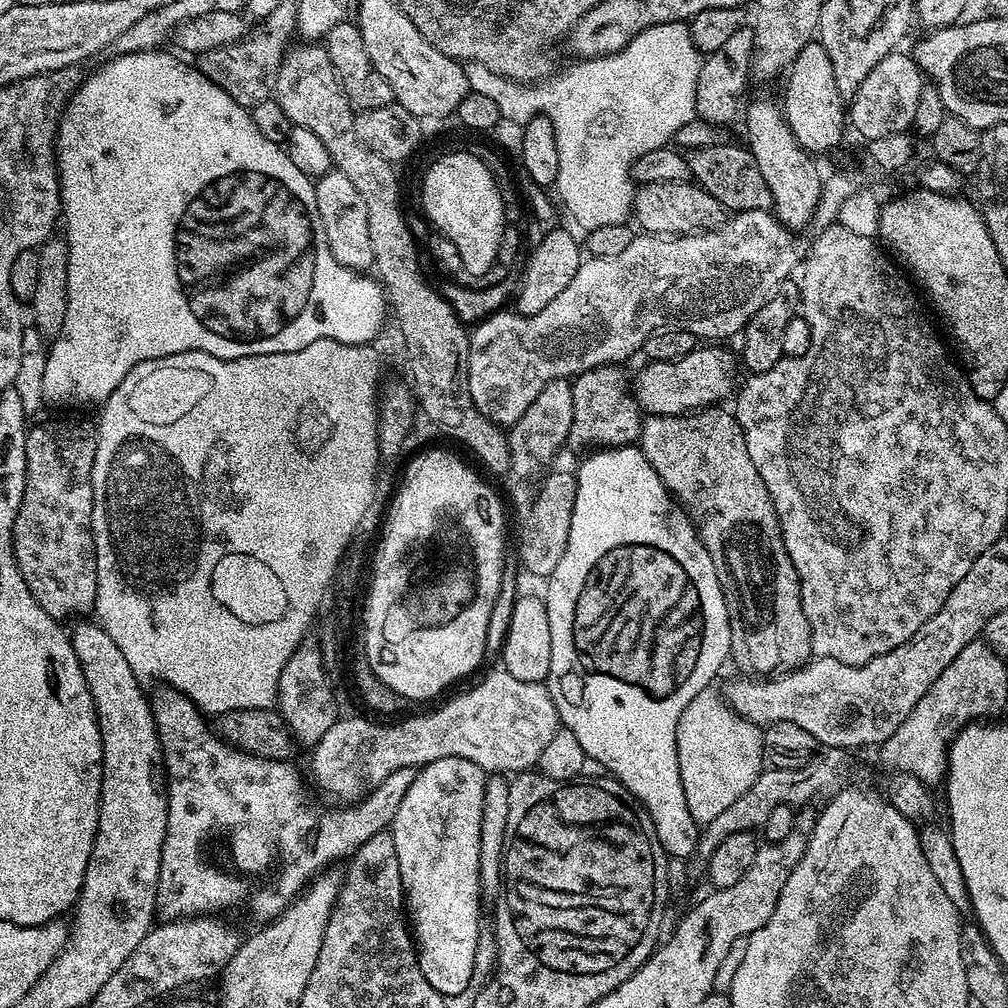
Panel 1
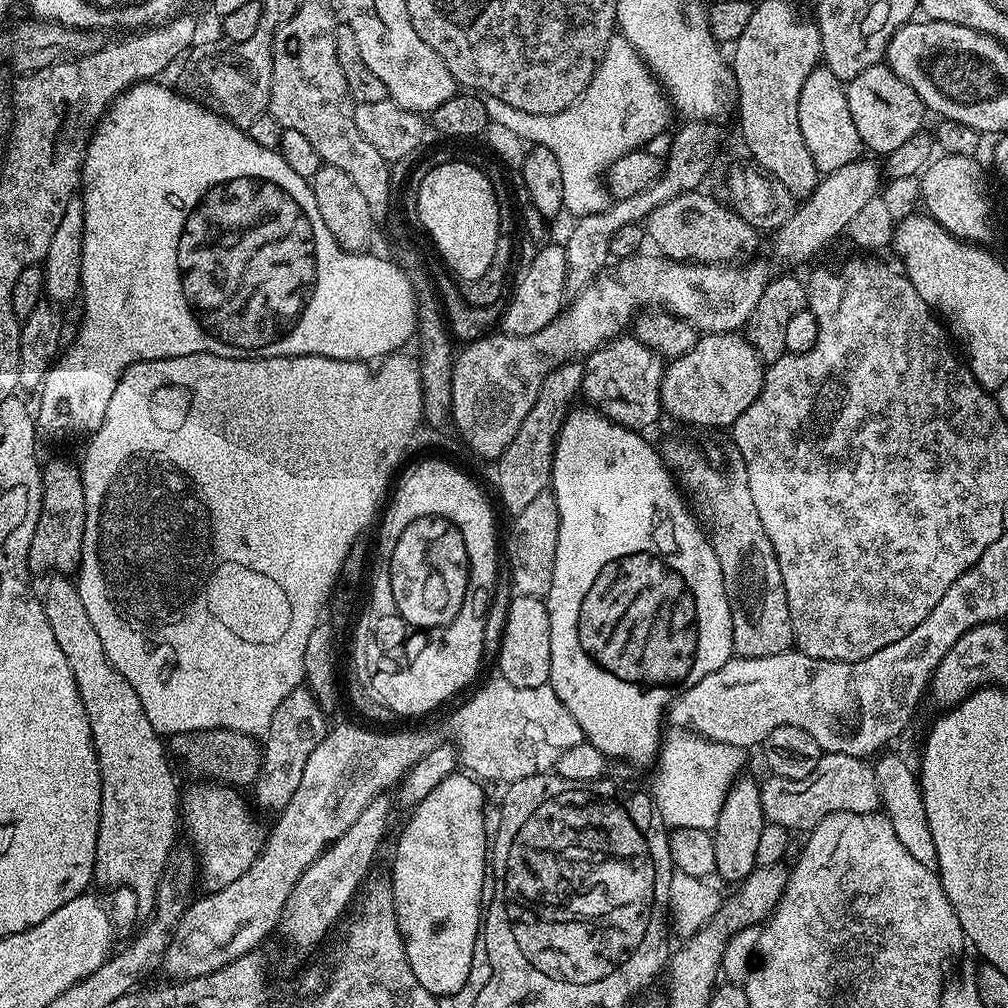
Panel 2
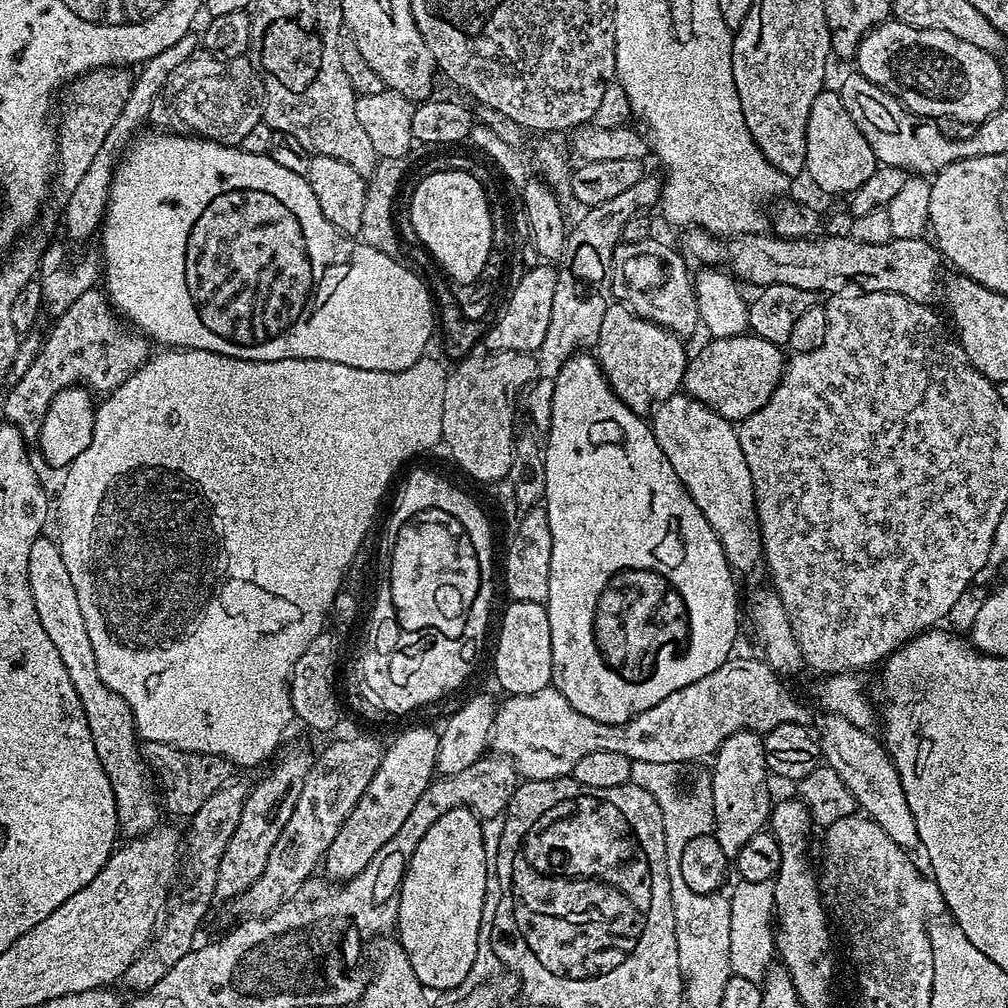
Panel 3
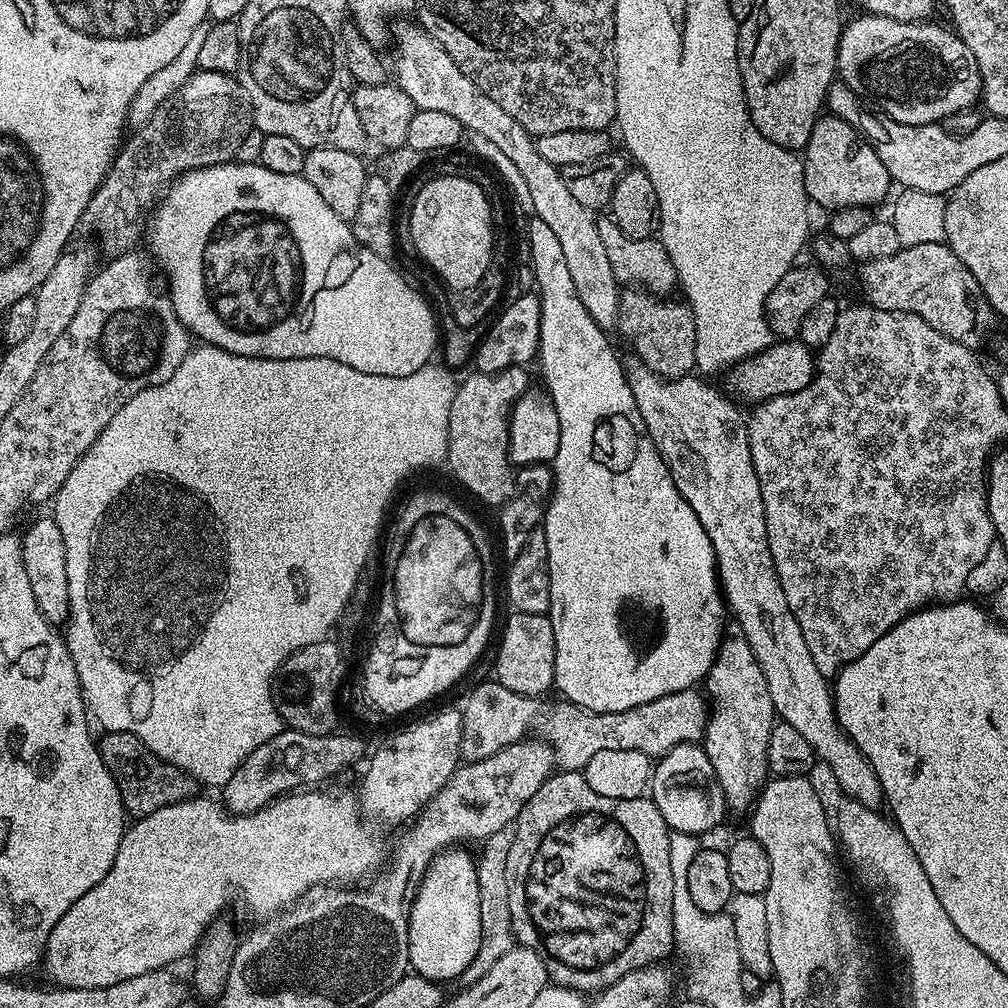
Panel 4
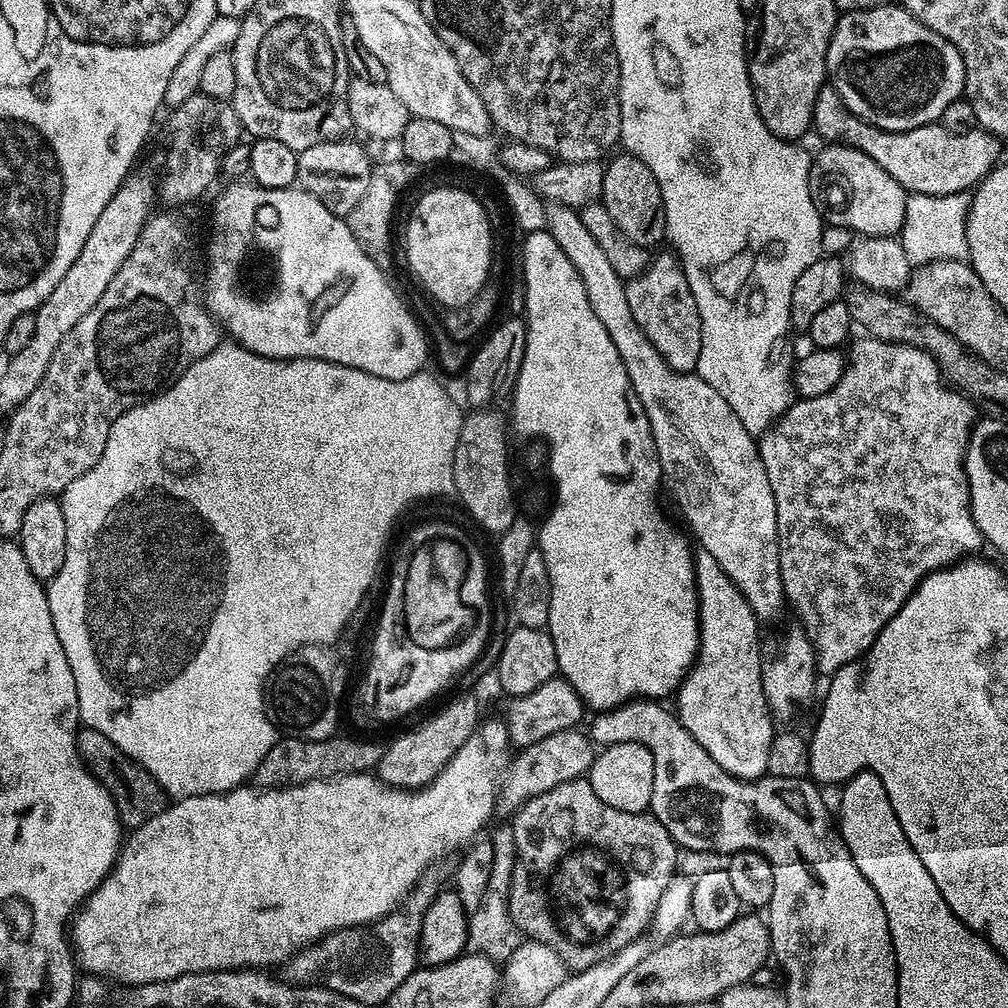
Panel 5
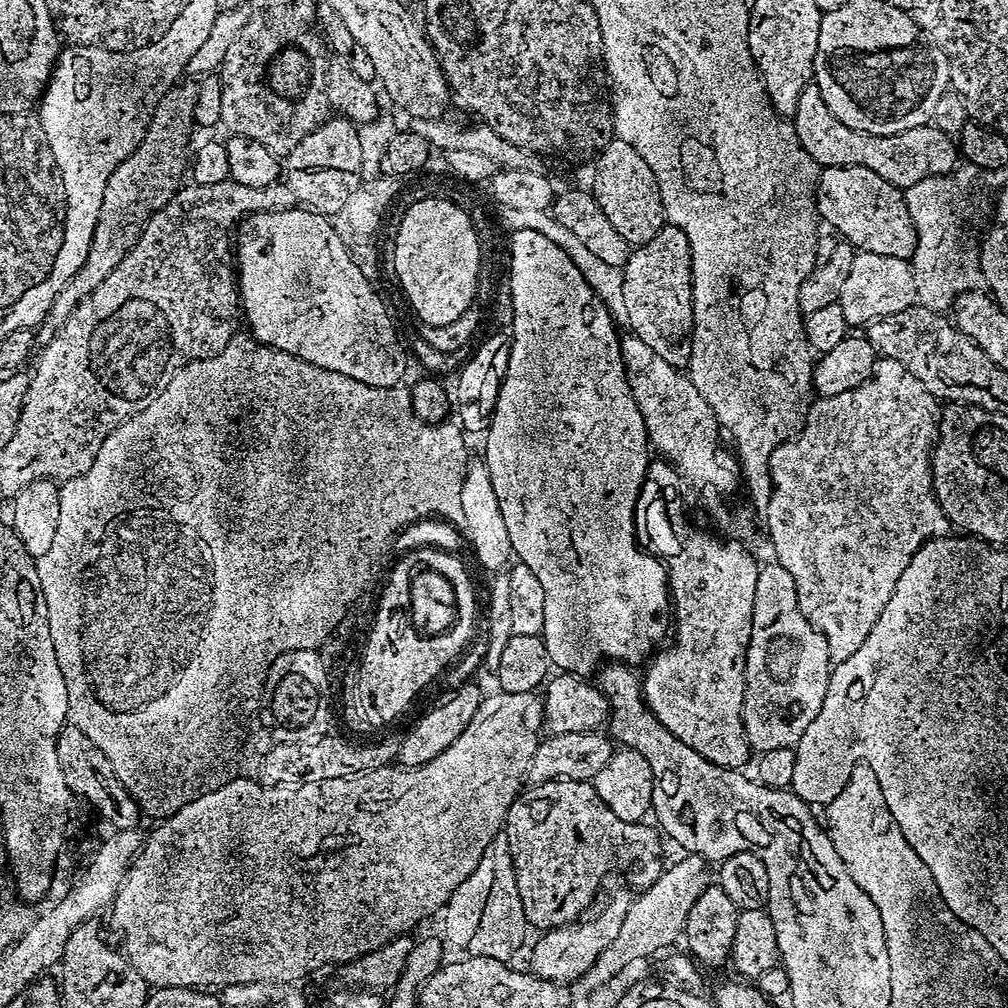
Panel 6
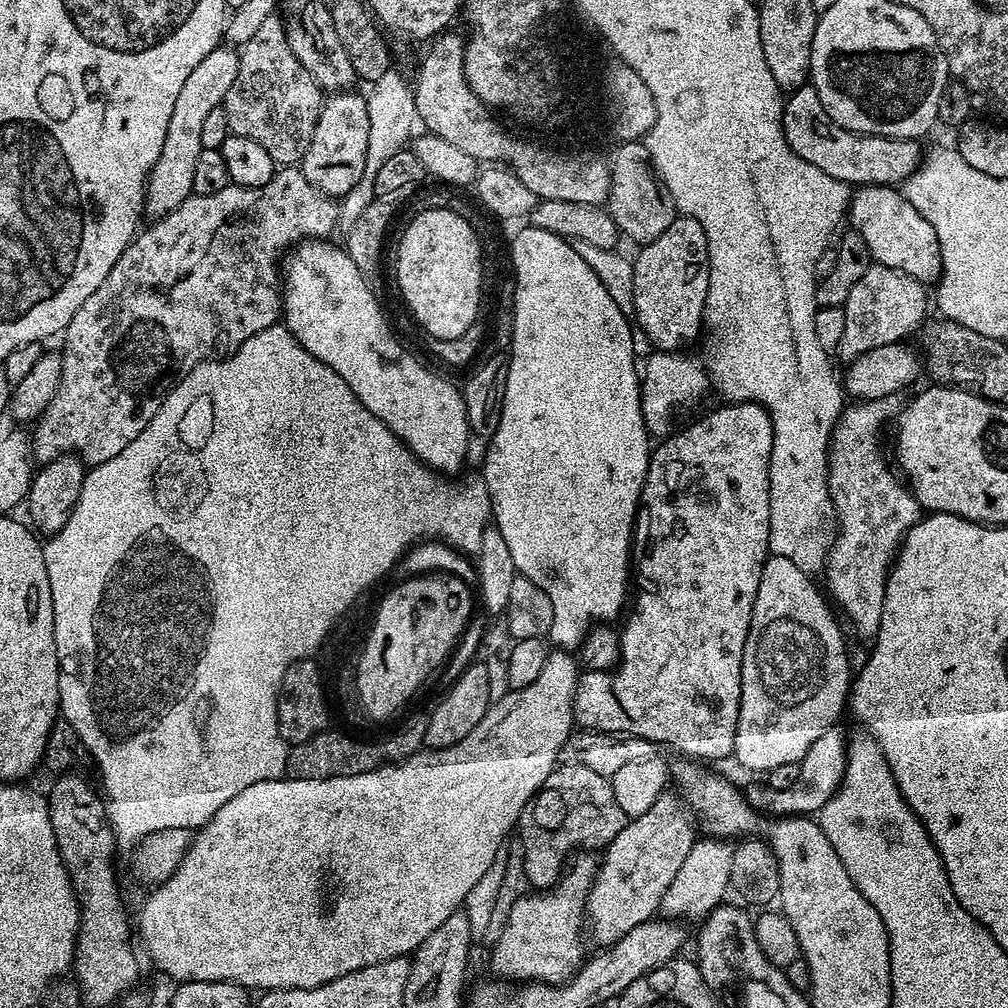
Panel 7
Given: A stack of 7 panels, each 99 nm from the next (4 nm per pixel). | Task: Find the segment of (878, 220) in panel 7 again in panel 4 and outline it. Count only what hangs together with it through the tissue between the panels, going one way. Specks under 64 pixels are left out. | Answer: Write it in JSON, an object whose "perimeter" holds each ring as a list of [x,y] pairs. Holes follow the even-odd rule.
{"perimeter":[[[831,114],[821,115],[817,120],[807,146],[802,149],[802,159],[804,161],[804,185],[808,191],[809,201],[815,207],[817,204],[820,208],[828,208],[827,210],[839,210],[876,206],[876,203],[887,194],[888,187],[893,187],[894,184],[886,166],[882,166],[882,158],[878,158],[867,136],[863,135],[859,128],[850,126],[850,122]]]}

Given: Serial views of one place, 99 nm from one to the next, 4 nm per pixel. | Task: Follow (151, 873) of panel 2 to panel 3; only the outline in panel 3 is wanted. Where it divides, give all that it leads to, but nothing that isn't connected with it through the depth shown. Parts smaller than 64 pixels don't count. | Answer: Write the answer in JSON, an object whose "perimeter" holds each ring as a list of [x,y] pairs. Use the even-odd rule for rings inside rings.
{"perimeter":[[[42,534],[34,546],[30,546],[28,577],[30,594],[34,597],[34,610],[38,610],[38,622],[42,622],[42,630],[46,630],[50,642],[54,642],[62,657],[62,666],[66,666],[66,674],[70,674],[74,690],[78,690],[86,722],[94,738],[94,750],[98,750],[98,762],[102,762],[102,770],[106,770],[106,778],[110,778],[110,786],[116,795],[120,832],[128,838],[143,836],[157,827],[159,820],[156,819],[162,813],[158,803],[158,789],[152,771],[140,752],[141,741],[136,734],[136,723],[130,706],[121,696],[114,694],[114,690],[107,688],[102,678],[98,678],[94,646],[90,646],[86,618],[82,618],[82,610],[78,607],[78,590],[74,590],[66,562],[62,562],[59,543],[53,537],[51,540],[48,534]]]}

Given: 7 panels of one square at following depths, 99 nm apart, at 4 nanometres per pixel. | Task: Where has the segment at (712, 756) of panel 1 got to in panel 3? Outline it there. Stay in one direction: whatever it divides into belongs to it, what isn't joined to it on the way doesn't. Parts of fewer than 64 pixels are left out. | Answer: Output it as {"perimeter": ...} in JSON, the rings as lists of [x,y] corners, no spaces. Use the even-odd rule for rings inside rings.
{"perimeter":[[[632,762],[631,783],[646,790],[658,802],[662,810],[662,826],[664,827],[664,841],[666,842],[666,858],[668,859],[668,875],[676,878],[680,874],[680,859],[686,844],[698,838],[707,836],[715,829],[714,814],[712,813],[712,785],[704,782],[692,793],[680,789],[680,776],[677,765],[659,764],[658,762]]]}

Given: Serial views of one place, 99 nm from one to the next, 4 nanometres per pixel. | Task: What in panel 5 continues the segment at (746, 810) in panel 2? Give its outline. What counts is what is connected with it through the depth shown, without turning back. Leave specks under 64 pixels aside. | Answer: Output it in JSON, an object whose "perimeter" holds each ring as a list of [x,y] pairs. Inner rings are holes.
{"perimeter":[[[697,551],[694,569],[700,618],[700,651],[696,654],[692,671],[685,676],[675,693],[674,711],[682,727],[696,739],[702,750],[706,750],[706,754],[710,754],[710,758],[714,758],[714,762],[718,762],[718,766],[722,766],[722,770],[740,780],[759,780],[768,771],[770,742],[774,735],[774,718],[768,710],[762,690],[762,640],[759,640],[762,624],[756,619],[754,610],[750,610],[750,602],[746,602],[742,590],[734,586],[726,570],[722,570],[722,566],[718,566],[710,554]]]}

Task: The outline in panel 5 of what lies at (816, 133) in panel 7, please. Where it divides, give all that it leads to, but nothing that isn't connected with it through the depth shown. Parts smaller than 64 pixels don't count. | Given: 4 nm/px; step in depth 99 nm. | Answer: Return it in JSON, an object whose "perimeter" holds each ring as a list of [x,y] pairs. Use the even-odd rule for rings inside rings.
{"perimeter":[[[831,86],[818,90],[812,128],[821,136],[821,141],[854,146],[862,150],[862,154],[870,154],[870,158],[874,158],[894,182],[901,184],[905,192],[917,196],[967,193],[975,189],[1001,159],[1000,137],[979,126],[970,130],[970,134],[950,134],[939,123],[923,124],[905,132],[887,132],[855,116],[842,102],[838,90]]]}

